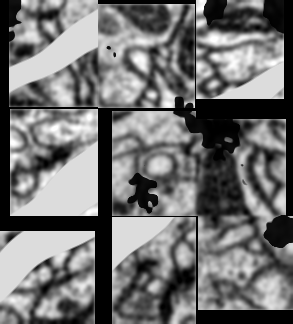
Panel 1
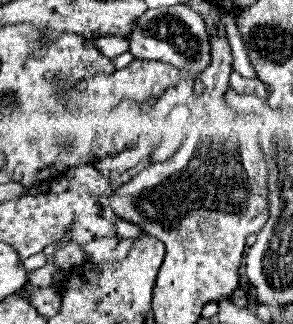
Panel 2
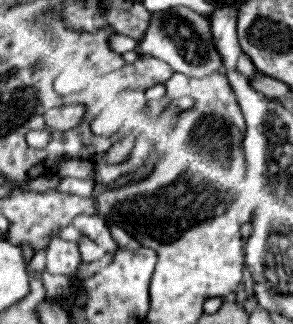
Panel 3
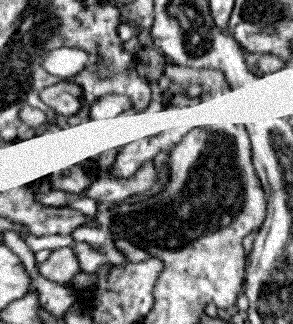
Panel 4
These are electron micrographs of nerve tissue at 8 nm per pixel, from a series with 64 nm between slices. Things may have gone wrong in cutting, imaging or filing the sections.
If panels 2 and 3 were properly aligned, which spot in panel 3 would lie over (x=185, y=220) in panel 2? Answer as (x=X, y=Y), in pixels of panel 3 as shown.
(x=178, y=232)

